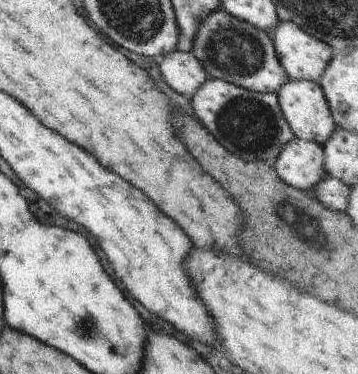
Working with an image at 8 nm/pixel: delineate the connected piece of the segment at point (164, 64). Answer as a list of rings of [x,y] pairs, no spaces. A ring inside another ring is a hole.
[[[173,50],[160,58],[158,64],[163,80],[178,93],[195,94],[209,78],[191,52]]]

